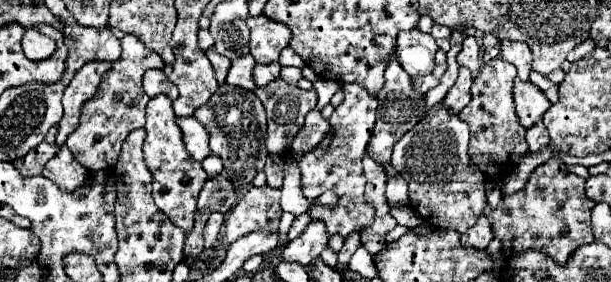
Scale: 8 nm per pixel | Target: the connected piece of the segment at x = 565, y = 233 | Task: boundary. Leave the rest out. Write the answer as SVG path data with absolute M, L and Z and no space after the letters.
M559 157L539 165L523 191L517 191L497 205L491 213L493 233L501 241L503 259L513 259L519 251L541 251L555 263L565 265L569 257L585 243L595 241L591 233L591 199L583 195L585 179L567 171Z

